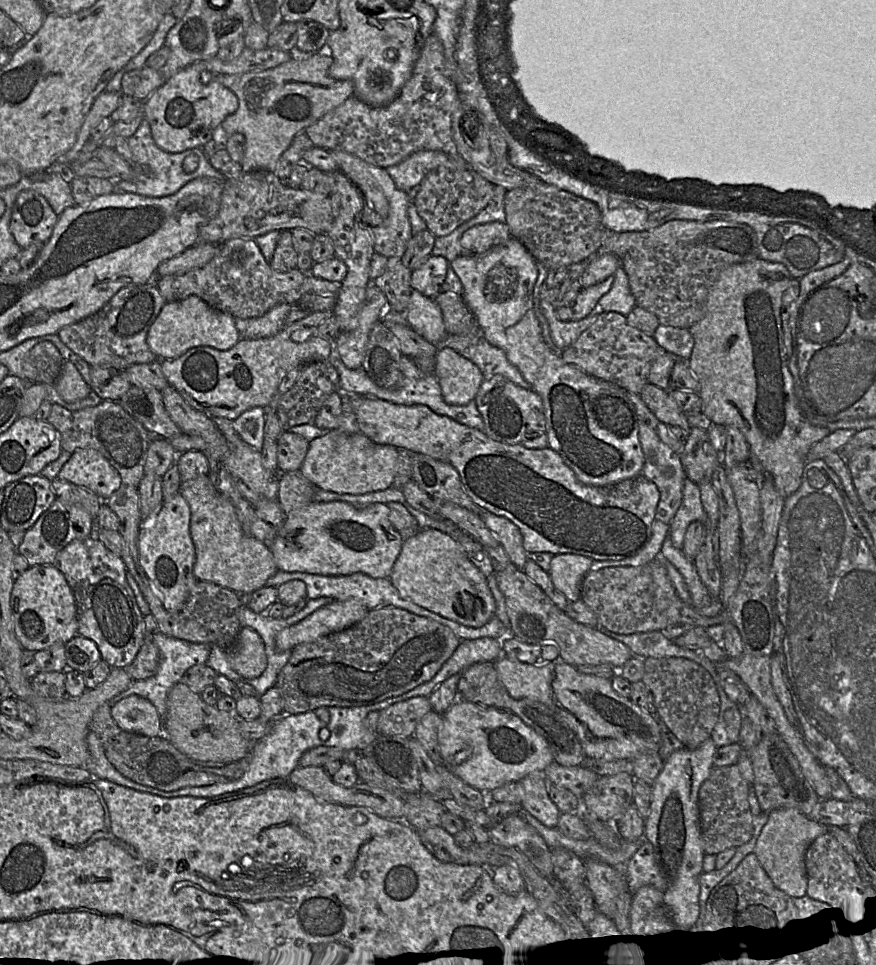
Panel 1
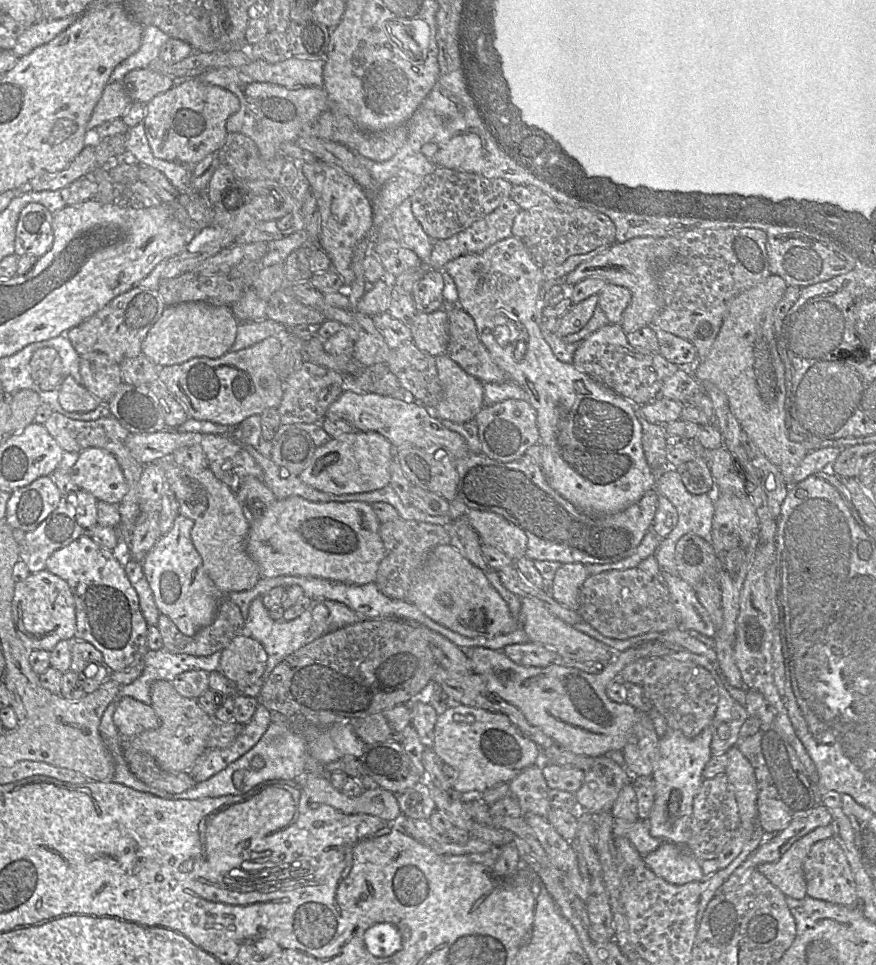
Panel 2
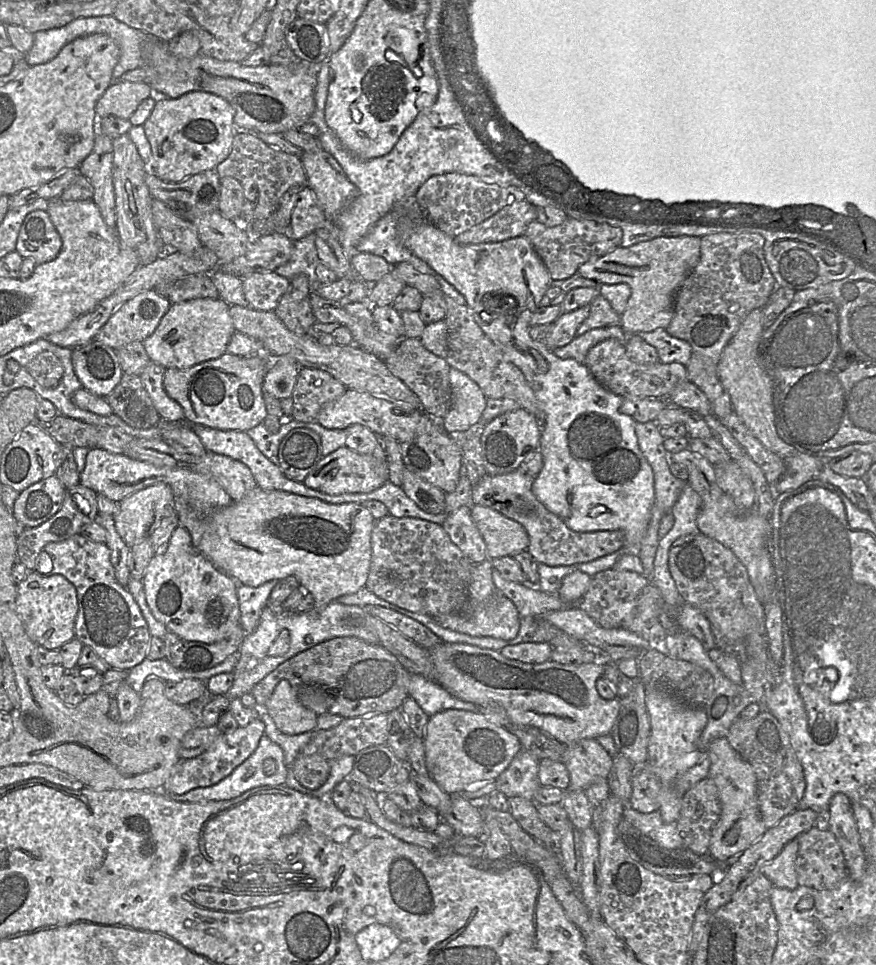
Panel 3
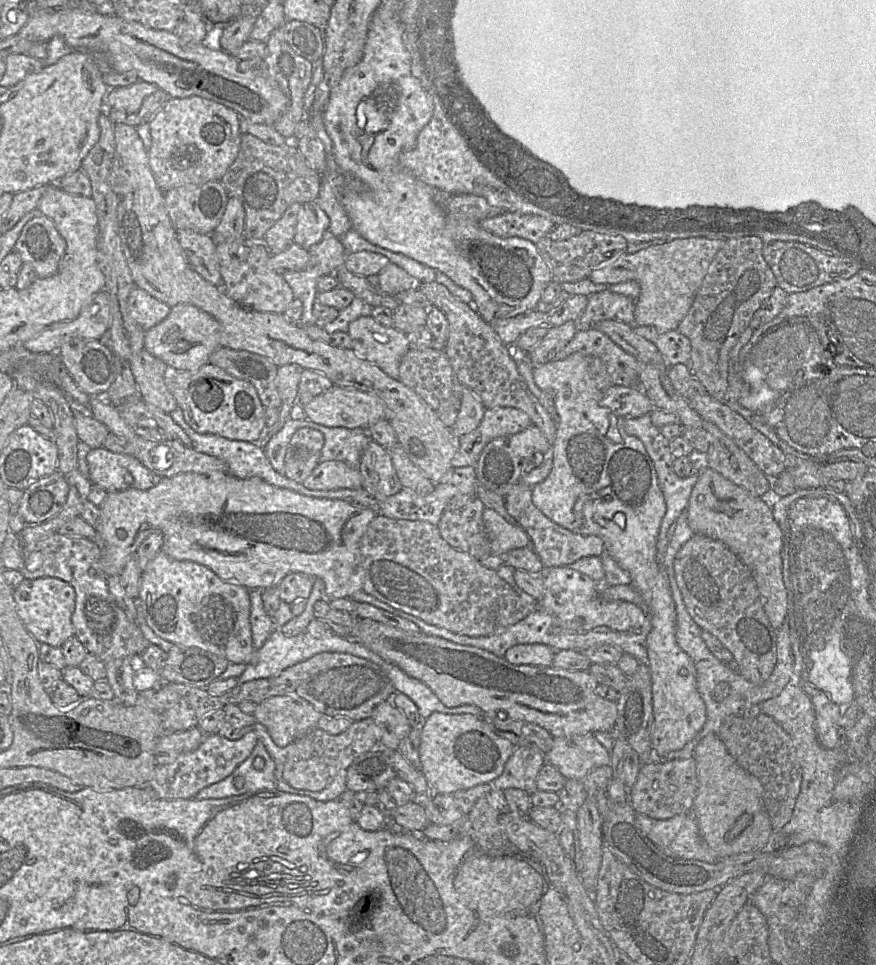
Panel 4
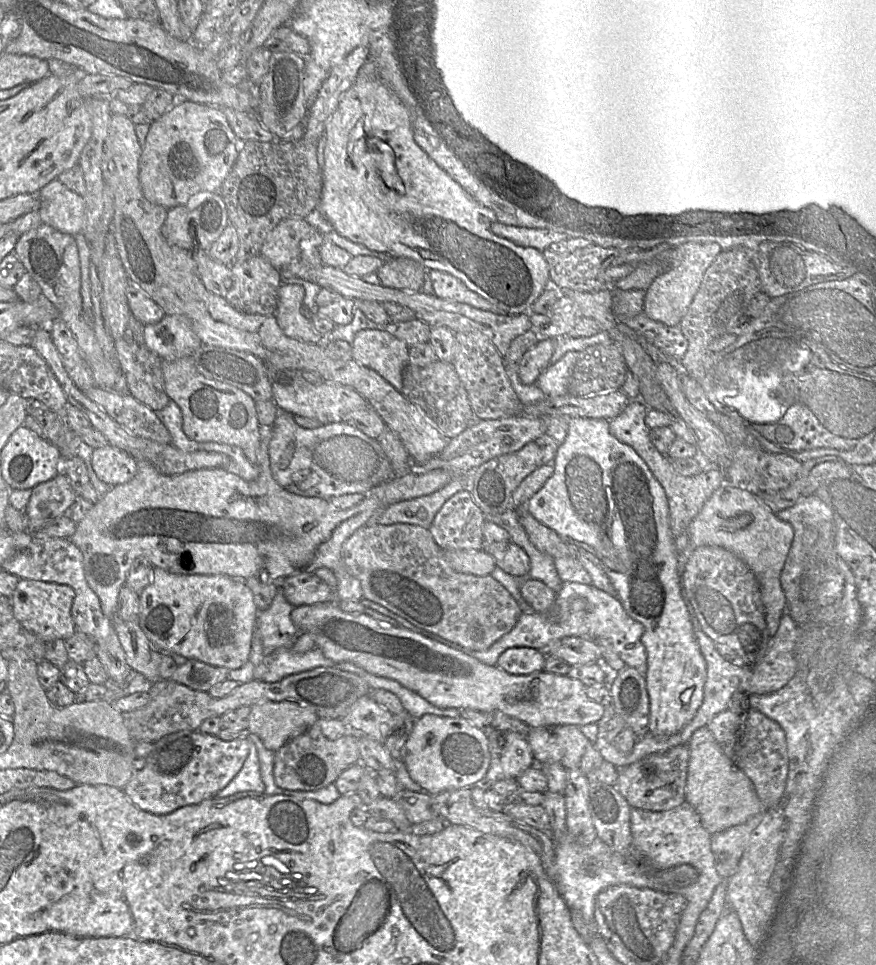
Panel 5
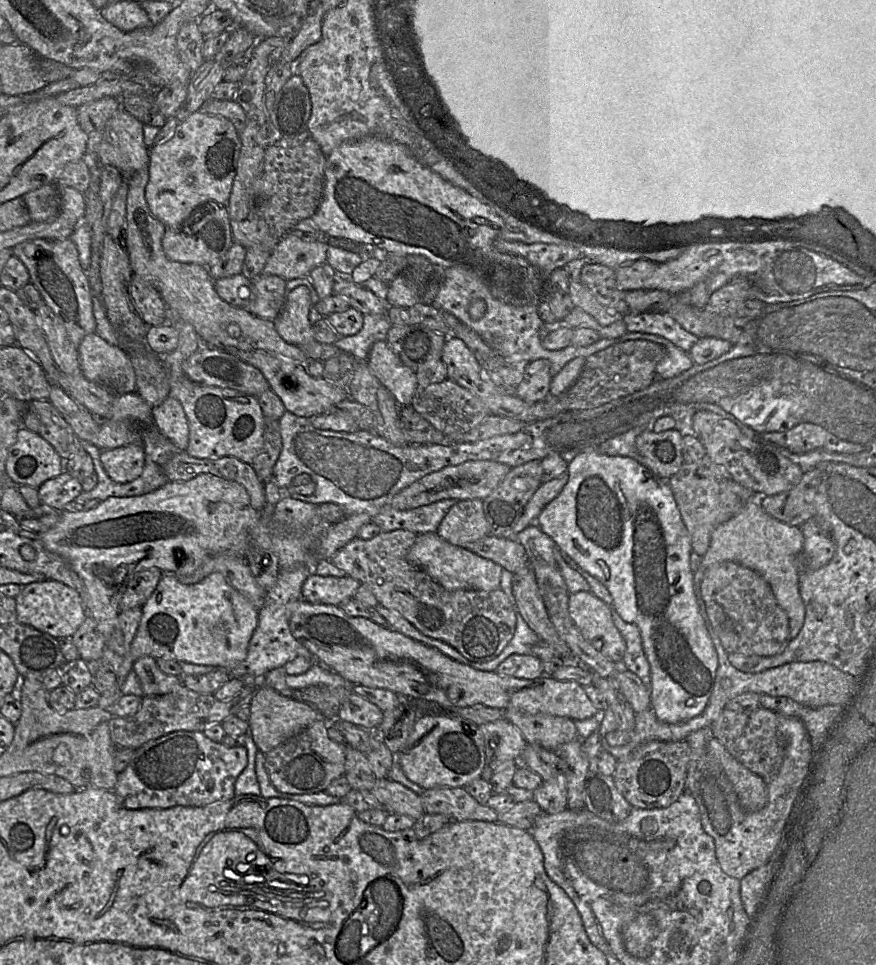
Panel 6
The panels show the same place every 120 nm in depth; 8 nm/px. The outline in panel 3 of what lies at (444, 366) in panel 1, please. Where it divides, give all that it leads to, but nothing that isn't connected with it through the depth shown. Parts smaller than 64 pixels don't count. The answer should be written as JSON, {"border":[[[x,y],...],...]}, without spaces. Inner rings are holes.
{"border":[[[455,368],[450,369],[449,380],[451,406],[442,424],[447,433],[459,436],[479,421],[487,398],[476,382]]]}

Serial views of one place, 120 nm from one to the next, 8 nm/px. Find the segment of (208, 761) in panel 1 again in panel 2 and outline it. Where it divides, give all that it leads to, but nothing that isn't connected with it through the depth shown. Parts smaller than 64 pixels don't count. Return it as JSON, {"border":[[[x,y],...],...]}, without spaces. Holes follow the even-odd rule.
{"border":[[[157,680],[151,686],[151,707],[159,718],[159,727],[154,730],[144,731],[132,738],[127,738],[133,746],[150,754],[159,767],[170,773],[187,772],[195,761],[207,750],[206,742],[216,721],[199,706],[195,699],[181,696],[173,687],[171,681]]]}

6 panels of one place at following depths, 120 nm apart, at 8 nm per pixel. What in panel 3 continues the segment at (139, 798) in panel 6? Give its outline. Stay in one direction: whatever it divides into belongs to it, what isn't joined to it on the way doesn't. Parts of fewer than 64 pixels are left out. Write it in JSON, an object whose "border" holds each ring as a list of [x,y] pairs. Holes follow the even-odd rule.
{"border":[[[258,717],[244,727],[239,726],[232,733],[221,733],[205,752],[196,757],[181,760],[161,790],[168,795],[182,795],[197,788],[217,784],[253,754],[264,731],[264,722]]]}

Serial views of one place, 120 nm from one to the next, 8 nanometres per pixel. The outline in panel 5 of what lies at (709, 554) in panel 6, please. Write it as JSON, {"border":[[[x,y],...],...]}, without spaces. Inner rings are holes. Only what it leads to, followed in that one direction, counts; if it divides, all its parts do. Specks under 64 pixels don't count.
{"border":[[[724,484],[704,503],[685,533],[693,550],[707,545],[723,547],[738,556],[752,570],[760,586],[769,633],[775,635],[782,616],[787,613],[780,576],[794,537],[792,525],[777,518],[761,502],[758,491]]]}

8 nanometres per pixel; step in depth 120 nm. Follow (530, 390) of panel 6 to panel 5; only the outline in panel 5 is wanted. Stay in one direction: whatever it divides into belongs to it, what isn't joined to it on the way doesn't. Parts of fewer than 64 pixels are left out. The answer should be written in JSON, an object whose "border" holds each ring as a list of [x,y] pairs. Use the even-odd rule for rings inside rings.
{"border":[[[541,339],[518,364],[520,380],[525,385],[536,384],[539,376],[550,366],[555,339]]]}

